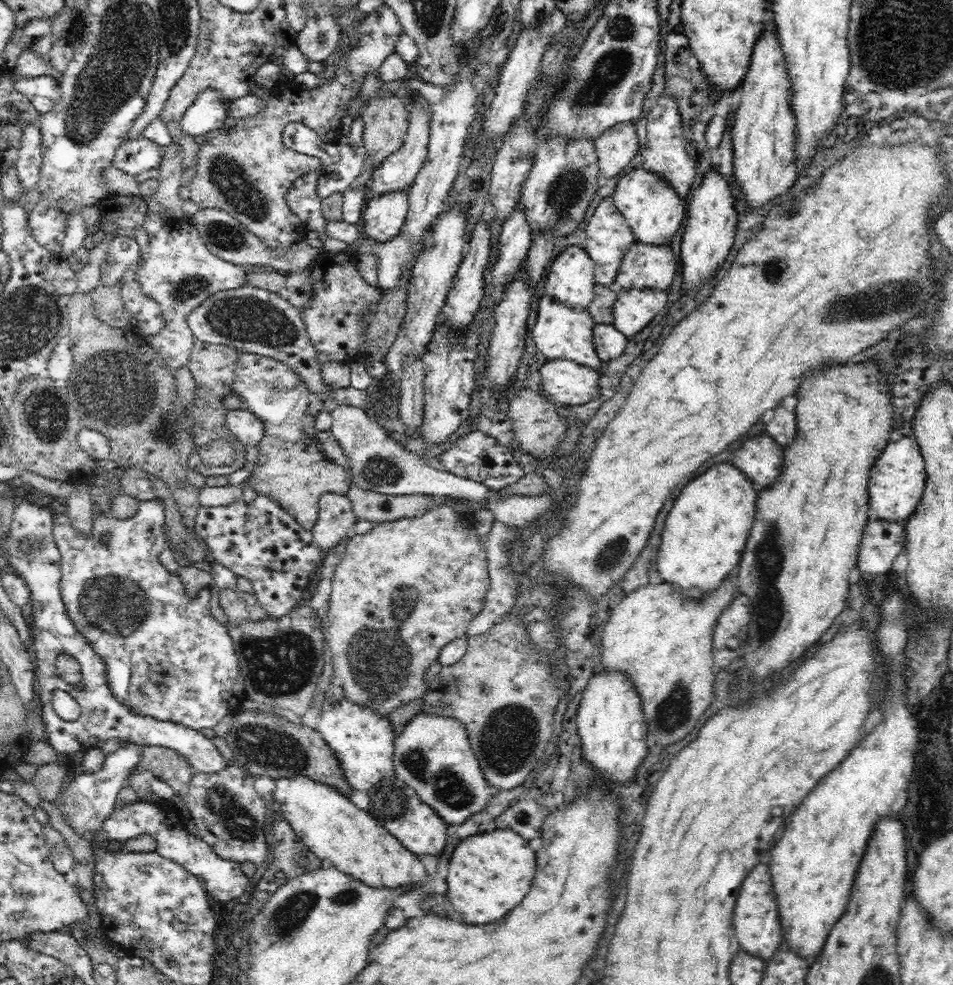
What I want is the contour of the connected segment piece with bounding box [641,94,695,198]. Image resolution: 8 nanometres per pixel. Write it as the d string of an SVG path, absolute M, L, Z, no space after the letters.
M662 94L647 116L647 143L641 156L641 165L644 169L664 177L670 186L678 191L680 197L686 198L695 179L695 166L685 147L680 118L680 111L673 96Z

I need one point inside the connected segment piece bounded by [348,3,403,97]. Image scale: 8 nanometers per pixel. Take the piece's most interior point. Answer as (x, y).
(379, 31)

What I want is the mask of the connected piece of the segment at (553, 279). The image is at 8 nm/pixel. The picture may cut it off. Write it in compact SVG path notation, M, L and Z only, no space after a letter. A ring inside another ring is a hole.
M570 246L560 252L548 272L546 293L573 310L588 308L597 283L594 262L584 247Z

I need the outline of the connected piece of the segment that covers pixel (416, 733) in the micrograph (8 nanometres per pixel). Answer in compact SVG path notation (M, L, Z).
M420 711L404 726L402 734L395 736L393 748L393 774L412 787L422 802L430 805L449 825L462 824L469 816L484 810L496 791L486 781L465 724L456 718Z

